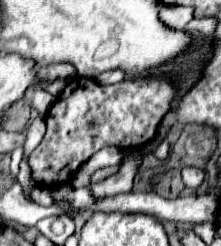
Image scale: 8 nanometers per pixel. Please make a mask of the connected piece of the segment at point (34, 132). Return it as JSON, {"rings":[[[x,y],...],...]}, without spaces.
{"rings":[[[42,115],[37,116],[32,123],[26,128],[26,141],[23,146],[24,157],[21,165],[25,165],[26,160],[30,153],[39,145],[40,141],[46,132],[46,124],[44,123],[45,117]]]}

